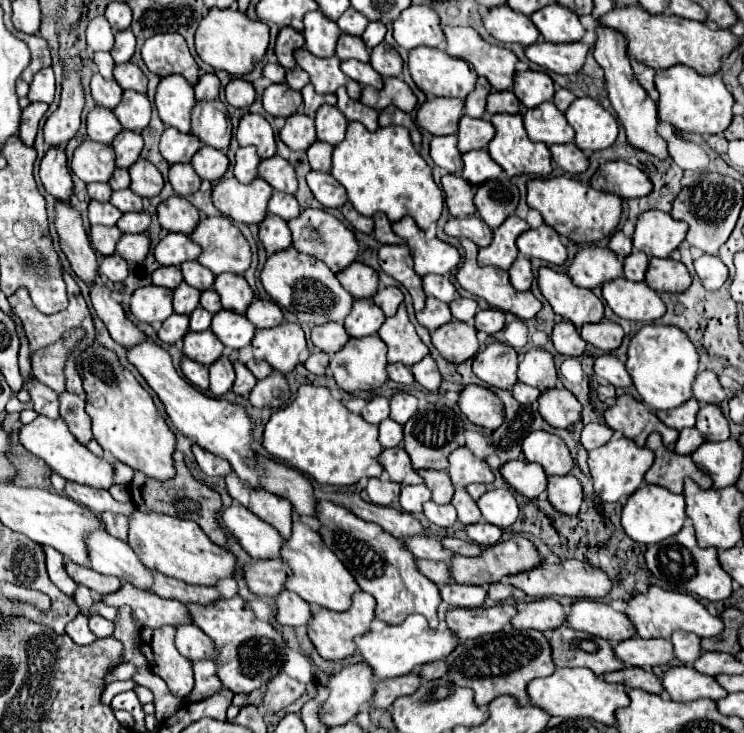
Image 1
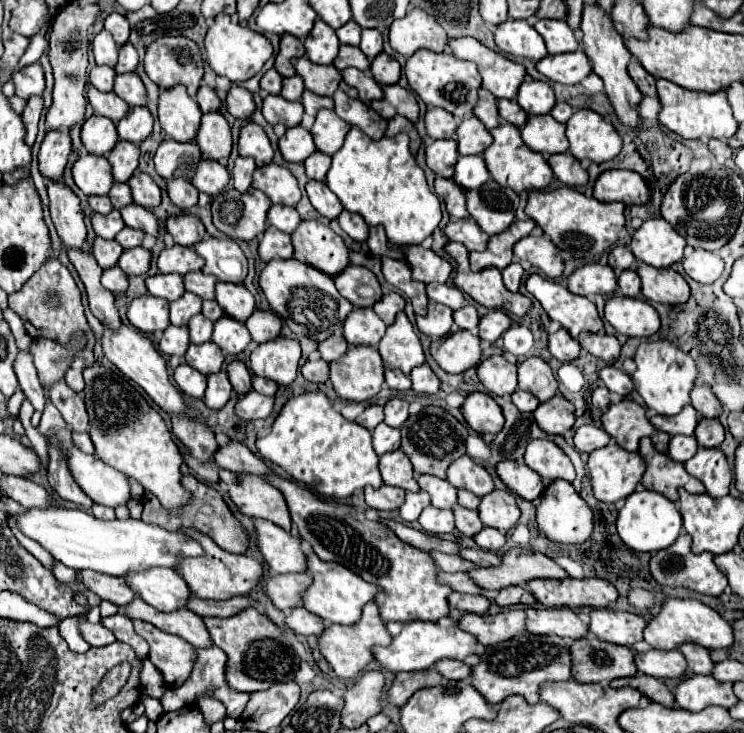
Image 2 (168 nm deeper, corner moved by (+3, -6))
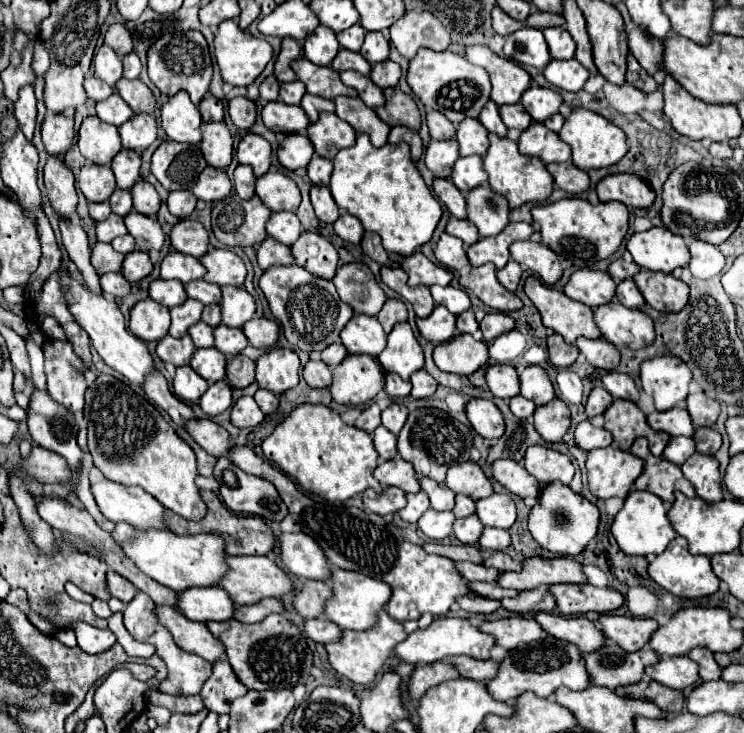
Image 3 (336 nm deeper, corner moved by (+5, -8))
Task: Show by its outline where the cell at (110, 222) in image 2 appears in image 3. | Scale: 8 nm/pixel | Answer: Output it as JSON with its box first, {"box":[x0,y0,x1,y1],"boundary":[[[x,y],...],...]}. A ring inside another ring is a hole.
{"box":[97,214,127,242],"boundary":[[[111,214],[107,220],[97,222],[97,238],[99,242],[111,242],[117,236],[127,234],[127,228],[123,224],[123,218],[117,214]]]}

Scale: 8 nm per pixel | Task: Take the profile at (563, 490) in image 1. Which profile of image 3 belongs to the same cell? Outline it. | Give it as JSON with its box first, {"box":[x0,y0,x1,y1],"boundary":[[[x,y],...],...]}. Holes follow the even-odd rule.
{"box":[529,482,599,556],"boundary":[[[561,482],[547,484],[541,490],[537,504],[529,512],[529,532],[535,538],[535,542],[541,548],[561,556],[581,554],[587,548],[587,544],[597,536],[597,526],[599,526],[597,506],[585,500],[581,494],[575,494],[569,486]]]}

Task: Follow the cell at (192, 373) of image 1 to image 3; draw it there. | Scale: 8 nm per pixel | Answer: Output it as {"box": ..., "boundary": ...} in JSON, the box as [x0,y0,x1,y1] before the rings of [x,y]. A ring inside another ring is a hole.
{"box":[173,366,209,402],"boundary":[[[191,366],[177,368],[177,374],[173,378],[173,392],[185,400],[185,402],[197,402],[205,388],[209,388],[207,380],[203,380]]]}

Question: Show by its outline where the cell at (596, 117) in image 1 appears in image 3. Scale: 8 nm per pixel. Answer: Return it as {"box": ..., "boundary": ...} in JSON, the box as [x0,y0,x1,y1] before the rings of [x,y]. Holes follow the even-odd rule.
{"box":[559,108,629,170],"boundary":[[[577,108],[577,110],[571,112],[571,116],[565,120],[559,136],[561,136],[563,142],[567,142],[571,146],[571,150],[573,150],[573,164],[577,168],[581,168],[581,170],[613,166],[629,150],[627,142],[625,142],[625,132],[621,128],[617,128],[615,124],[611,124],[603,116],[599,116],[599,114],[591,112],[591,110],[585,110],[585,108]]]}

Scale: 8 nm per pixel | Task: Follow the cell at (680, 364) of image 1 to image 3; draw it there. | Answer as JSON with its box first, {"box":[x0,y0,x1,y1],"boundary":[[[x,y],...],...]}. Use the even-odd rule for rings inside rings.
{"box":[641,356,691,410],"boundary":[[[657,356],[641,364],[643,390],[653,398],[657,410],[671,410],[689,394],[691,370],[677,356]]]}

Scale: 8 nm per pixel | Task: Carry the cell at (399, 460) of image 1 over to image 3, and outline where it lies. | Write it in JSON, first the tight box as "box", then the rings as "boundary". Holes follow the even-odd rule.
{"box":[373,456,421,492],"boundary":[[[399,456],[379,464],[375,468],[373,476],[379,480],[379,484],[383,484],[383,486],[397,486],[403,492],[419,492],[421,490],[419,482],[415,478],[413,466],[409,462],[405,462],[403,458],[399,458]]]}

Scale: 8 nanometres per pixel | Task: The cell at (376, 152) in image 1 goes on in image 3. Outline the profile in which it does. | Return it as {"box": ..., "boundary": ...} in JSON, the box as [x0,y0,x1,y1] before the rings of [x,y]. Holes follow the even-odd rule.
{"box":[329,134,443,256],"boundary":[[[357,134],[355,146],[343,148],[333,162],[335,168],[329,188],[337,206],[357,216],[365,230],[377,232],[387,252],[411,256],[419,246],[431,240],[443,210],[415,168],[409,156],[409,144],[401,142],[397,146],[385,144],[373,148],[369,136]]]}

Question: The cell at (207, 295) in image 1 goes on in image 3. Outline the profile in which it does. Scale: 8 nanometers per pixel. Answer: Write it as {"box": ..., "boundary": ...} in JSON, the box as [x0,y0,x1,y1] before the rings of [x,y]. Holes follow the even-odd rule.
{"box":[201,304,221,328],"boundary":[[[209,304],[209,306],[205,306],[205,310],[203,310],[203,318],[201,318],[205,324],[209,324],[211,328],[215,328],[215,326],[219,326],[221,324],[221,310],[219,310],[219,306],[217,304]]]}

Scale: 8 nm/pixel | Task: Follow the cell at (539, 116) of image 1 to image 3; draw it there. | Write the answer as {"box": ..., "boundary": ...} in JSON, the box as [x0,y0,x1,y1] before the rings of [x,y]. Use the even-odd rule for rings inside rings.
{"box":[519,122,571,164],"boundary":[[[533,122],[519,138],[519,152],[525,156],[537,156],[545,164],[567,162],[571,158],[571,148],[543,124]]]}

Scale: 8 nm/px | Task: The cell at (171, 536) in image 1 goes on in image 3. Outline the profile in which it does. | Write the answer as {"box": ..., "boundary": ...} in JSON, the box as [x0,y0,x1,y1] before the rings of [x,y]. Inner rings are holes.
{"box":[221,556,295,604],"boundary":[[[229,556],[229,572],[221,588],[229,592],[235,604],[257,604],[263,598],[281,598],[295,590],[293,580],[267,556]]]}

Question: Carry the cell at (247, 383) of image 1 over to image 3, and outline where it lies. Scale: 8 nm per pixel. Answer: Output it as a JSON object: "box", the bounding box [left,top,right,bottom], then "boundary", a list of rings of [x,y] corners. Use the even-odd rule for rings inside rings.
{"box":[227,354,255,388],"boundary":[[[243,354],[227,360],[227,378],[233,388],[245,388],[255,382],[255,362]]]}

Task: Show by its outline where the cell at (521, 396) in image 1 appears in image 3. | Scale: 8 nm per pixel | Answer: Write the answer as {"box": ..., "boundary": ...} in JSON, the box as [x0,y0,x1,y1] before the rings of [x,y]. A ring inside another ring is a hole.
{"box":[509,394,537,418],"boundary":[[[521,394],[515,396],[515,398],[511,398],[509,406],[511,406],[511,412],[513,412],[517,418],[529,418],[529,416],[535,412],[535,408],[537,408],[531,400],[523,398]]]}

